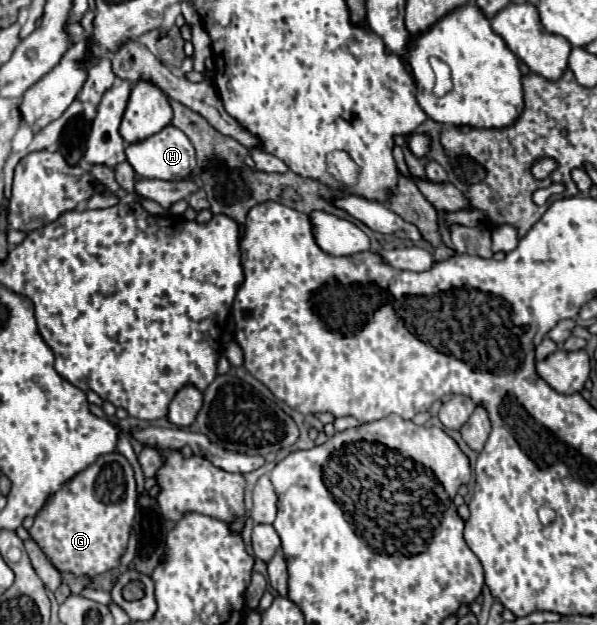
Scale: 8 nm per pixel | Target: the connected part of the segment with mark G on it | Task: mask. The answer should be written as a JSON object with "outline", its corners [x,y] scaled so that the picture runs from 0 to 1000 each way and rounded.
{"outline":[[[189,722],[106,776],[62,821],[49,856],[99,914],[159,923],[199,907],[229,821],[229,773],[216,738]]]}

